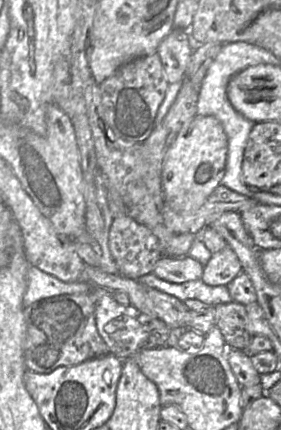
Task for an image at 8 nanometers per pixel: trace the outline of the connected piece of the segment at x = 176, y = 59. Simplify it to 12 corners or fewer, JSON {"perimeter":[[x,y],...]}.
{"perimeter":[[174,28],[158,46],[169,84],[182,81],[193,50]]}

